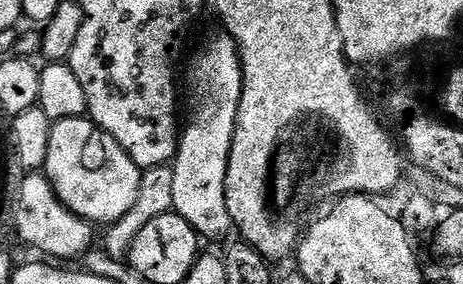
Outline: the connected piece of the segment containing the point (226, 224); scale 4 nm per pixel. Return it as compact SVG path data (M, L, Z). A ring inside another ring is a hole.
M227 35L206 43L190 62L188 90L194 108L188 126L181 131L169 184L173 211L186 218L197 235L206 240L230 234L233 227L226 210L224 180L243 85L239 49Z

